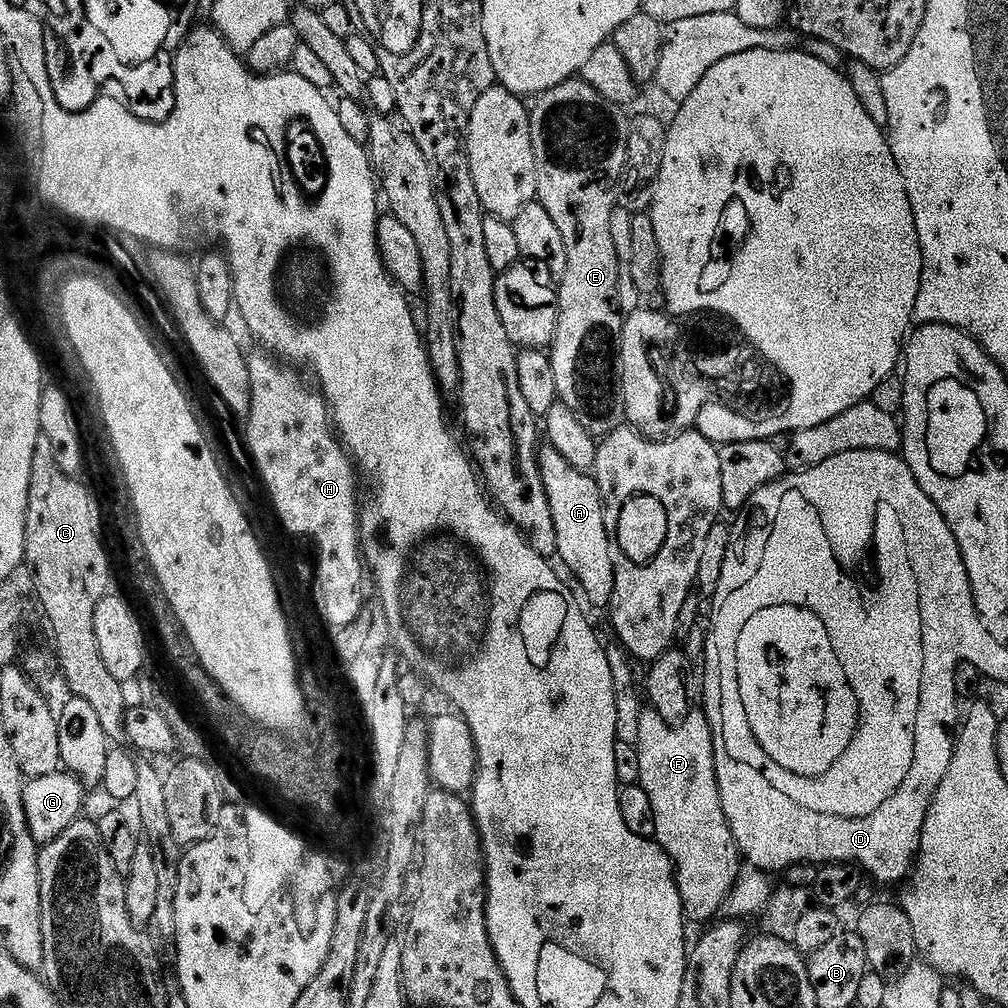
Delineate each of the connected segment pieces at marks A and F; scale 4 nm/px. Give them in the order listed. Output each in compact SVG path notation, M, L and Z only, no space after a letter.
M550 446L540 449L540 473L546 486L546 498L550 498L550 514L554 514L554 530L558 530L556 556L580 583L583 599L588 599L596 608L607 609L614 594L614 562L610 558L610 538L600 488L588 472L579 472L570 466L570 462Z
M646 710L642 714L642 722L638 722L638 742L634 745L634 752L636 764L640 767L638 783L646 790L646 794L650 794L650 806L654 806L654 839L672 860L672 871L676 873L676 885L682 898L685 917L689 921L697 920L698 923L707 925L713 919L711 916L727 905L728 895L742 871L740 848L736 845L719 796L711 726L700 710L693 710L679 726L667 724L658 713Z

